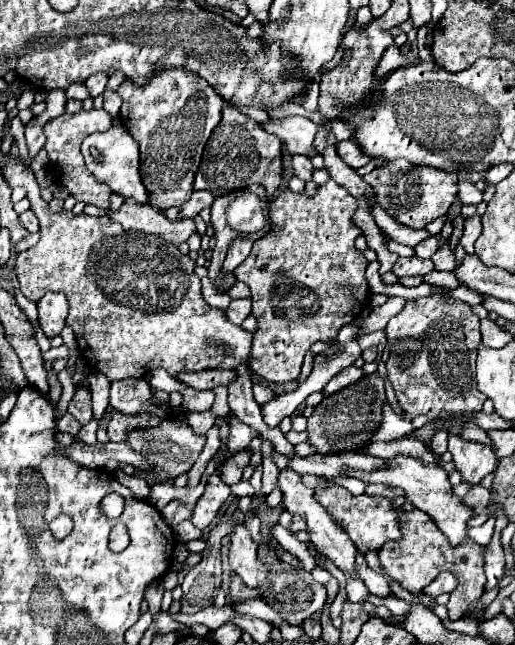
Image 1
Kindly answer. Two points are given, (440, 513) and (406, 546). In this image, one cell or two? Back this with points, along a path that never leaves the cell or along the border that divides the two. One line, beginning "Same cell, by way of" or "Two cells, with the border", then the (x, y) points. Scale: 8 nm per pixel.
Two cells, with the border (415, 509), (428, 514), (438, 525), (438, 528), (448, 537), (450, 544), (454, 546), (460, 545), (467, 537)

